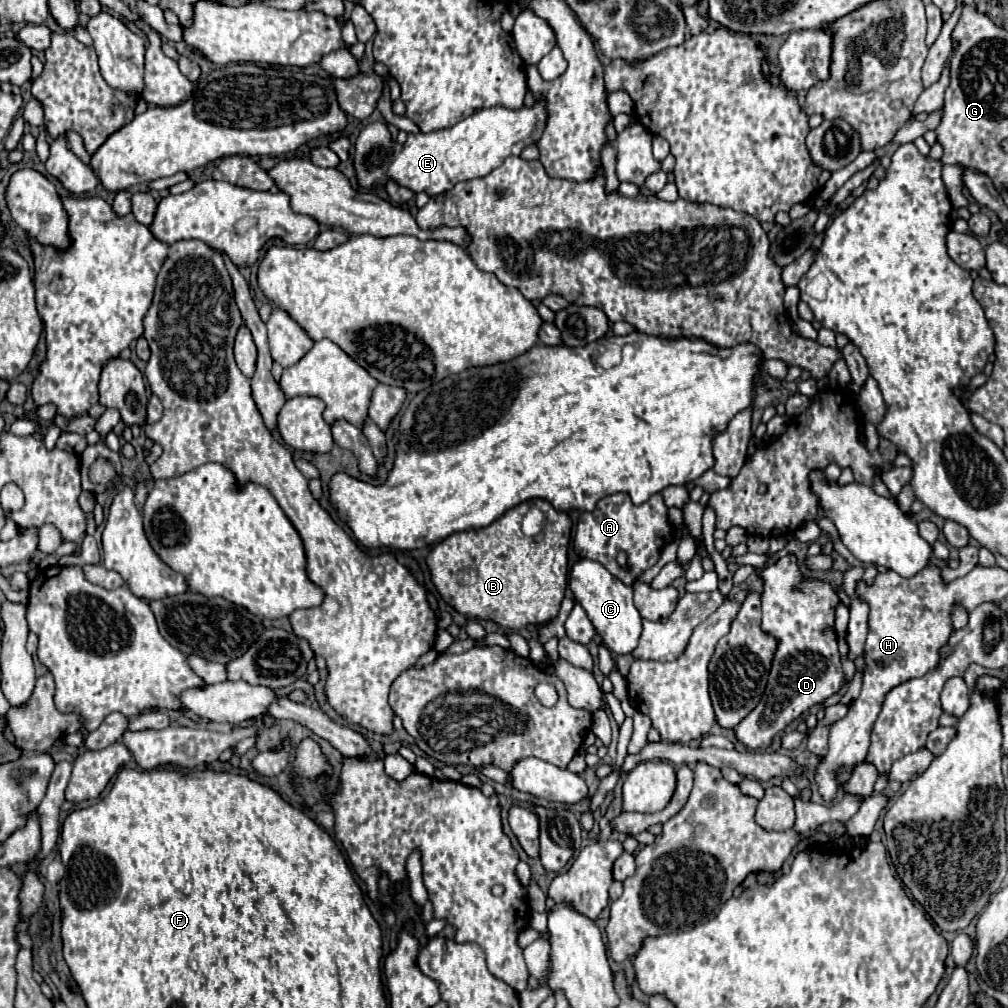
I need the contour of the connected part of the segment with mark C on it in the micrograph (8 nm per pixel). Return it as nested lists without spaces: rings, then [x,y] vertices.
[[[578,560],[570,572],[570,588],[578,604],[586,610],[596,632],[602,636],[604,644],[616,654],[632,654],[642,634],[642,616],[632,602],[632,586],[624,586],[598,562]]]

